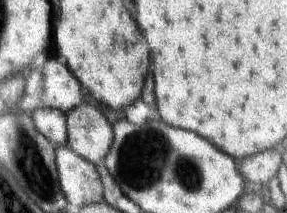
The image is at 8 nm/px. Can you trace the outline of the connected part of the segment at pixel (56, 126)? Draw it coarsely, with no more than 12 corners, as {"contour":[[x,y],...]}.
{"contour":[[57,108],[34,109],[38,132],[67,145],[67,118]]}

